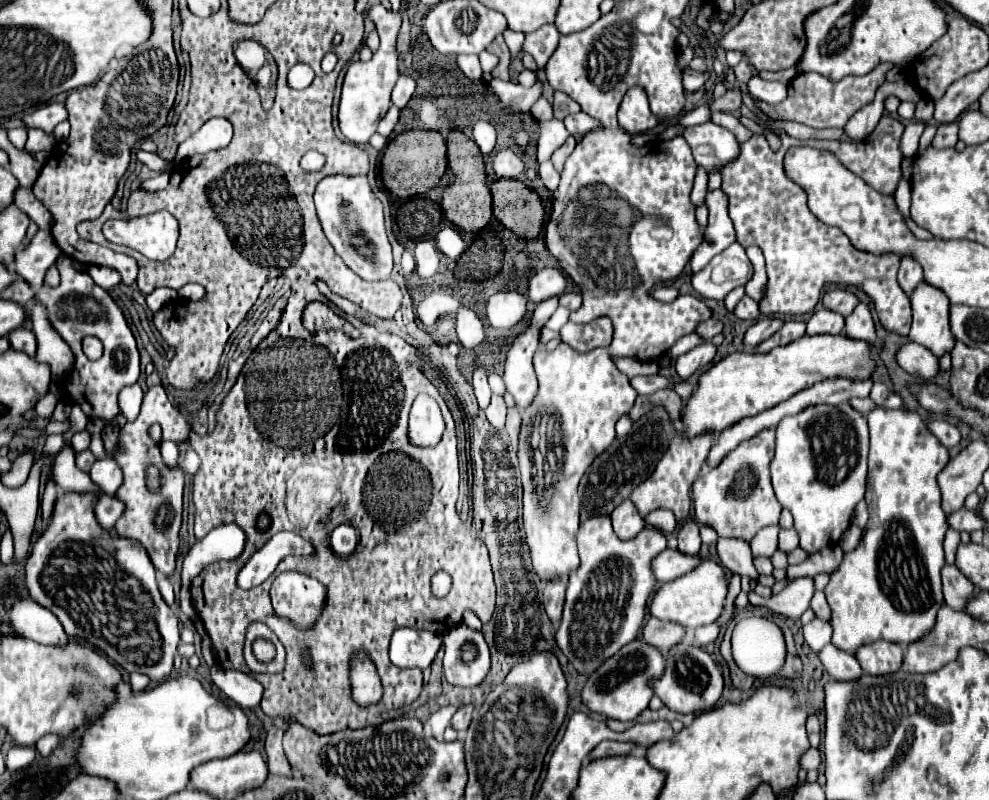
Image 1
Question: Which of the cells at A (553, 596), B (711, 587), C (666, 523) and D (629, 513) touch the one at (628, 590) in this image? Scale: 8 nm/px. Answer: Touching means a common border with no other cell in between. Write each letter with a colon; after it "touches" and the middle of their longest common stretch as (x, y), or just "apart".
A: touches (563, 605)
B: touches (649, 600)
C: touches (656, 528)
D: touches (619, 537)

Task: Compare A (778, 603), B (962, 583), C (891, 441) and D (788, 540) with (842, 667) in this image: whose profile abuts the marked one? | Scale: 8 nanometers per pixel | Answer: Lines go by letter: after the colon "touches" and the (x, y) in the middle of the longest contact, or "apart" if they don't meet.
A: apart
B: apart
C: touches (841, 648)
D: apart

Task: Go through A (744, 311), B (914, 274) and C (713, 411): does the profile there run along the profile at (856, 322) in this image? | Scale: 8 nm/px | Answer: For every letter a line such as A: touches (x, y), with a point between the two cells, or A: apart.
A: apart
B: apart
C: touches (857, 339)

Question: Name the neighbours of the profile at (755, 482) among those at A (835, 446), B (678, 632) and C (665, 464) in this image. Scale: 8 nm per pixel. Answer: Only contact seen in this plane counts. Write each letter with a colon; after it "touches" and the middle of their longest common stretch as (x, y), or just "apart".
A: touches (770, 472)
B: apart
C: touches (690, 489)

